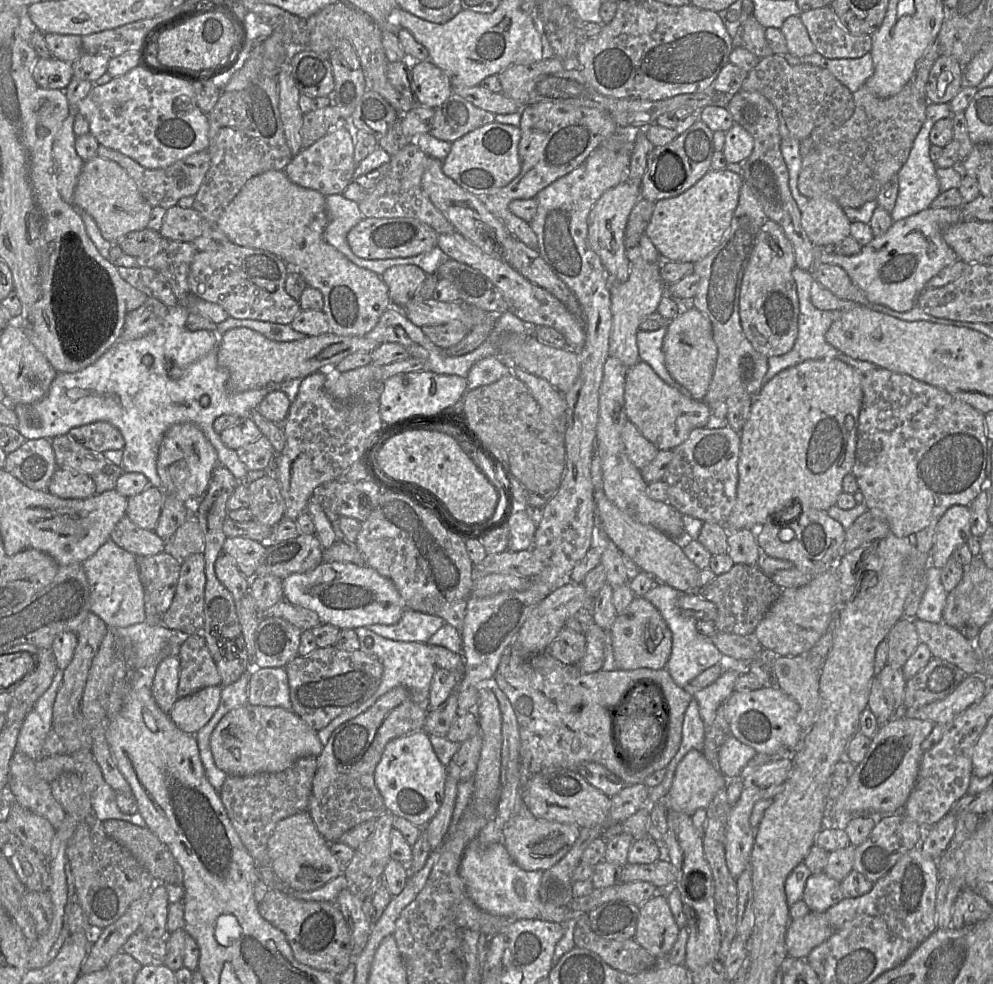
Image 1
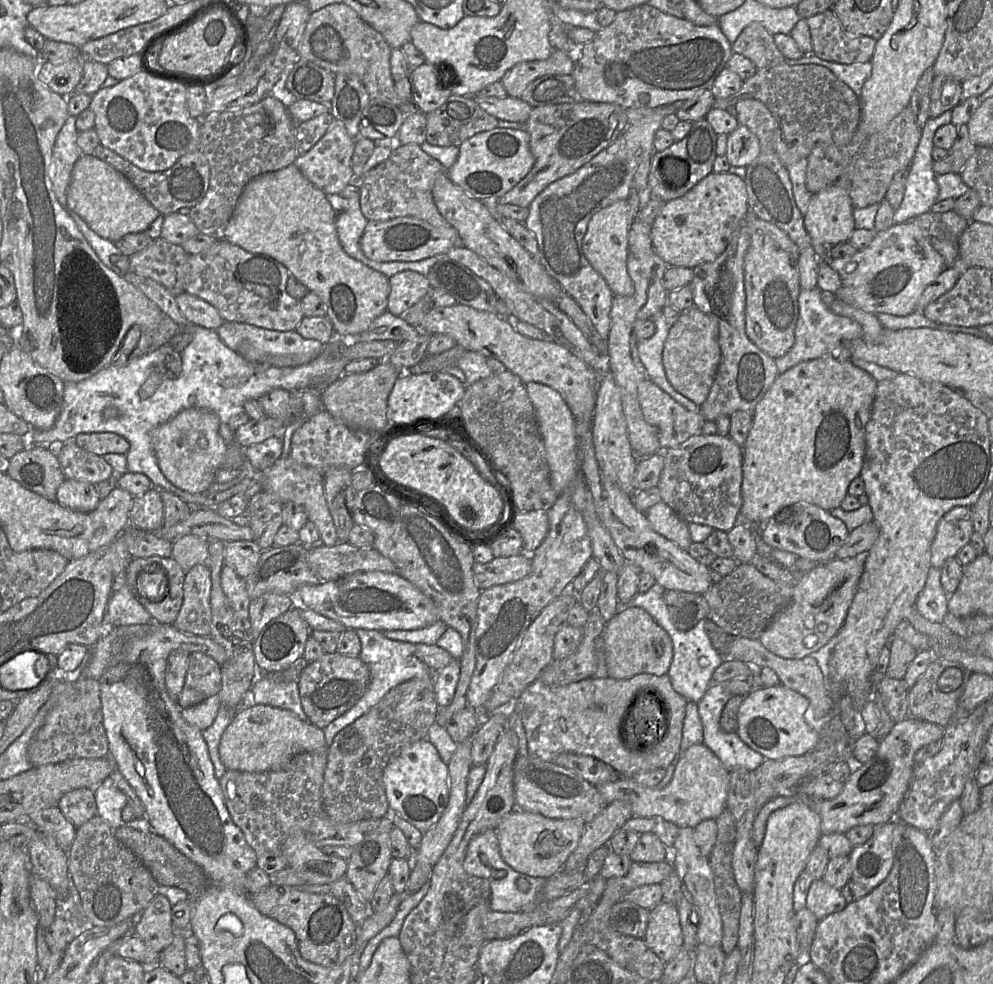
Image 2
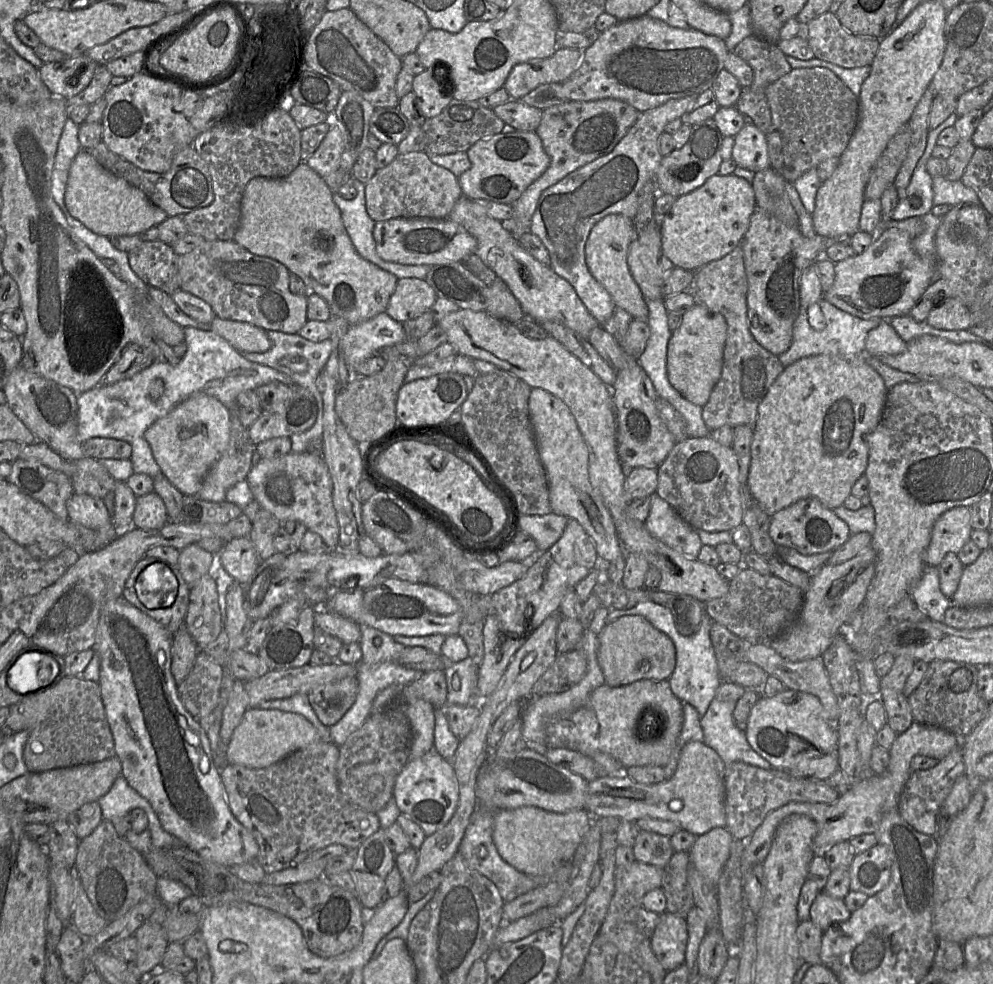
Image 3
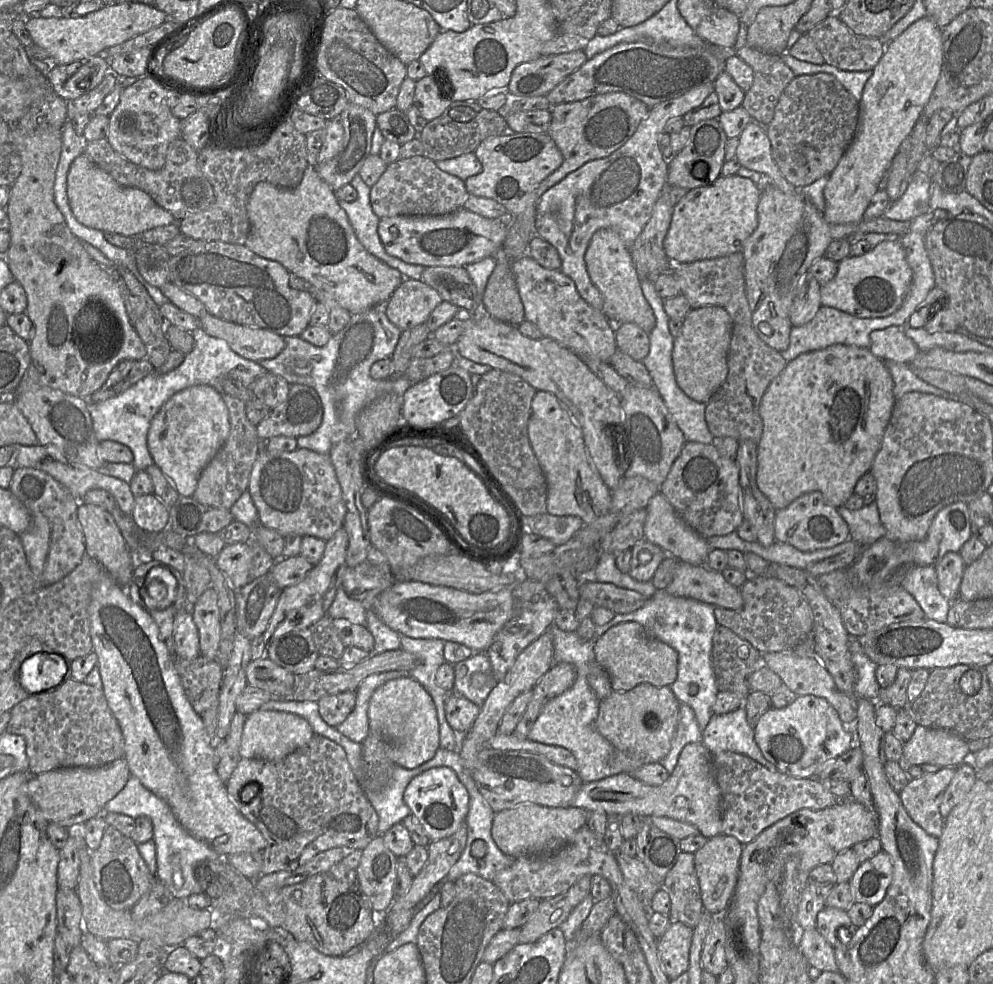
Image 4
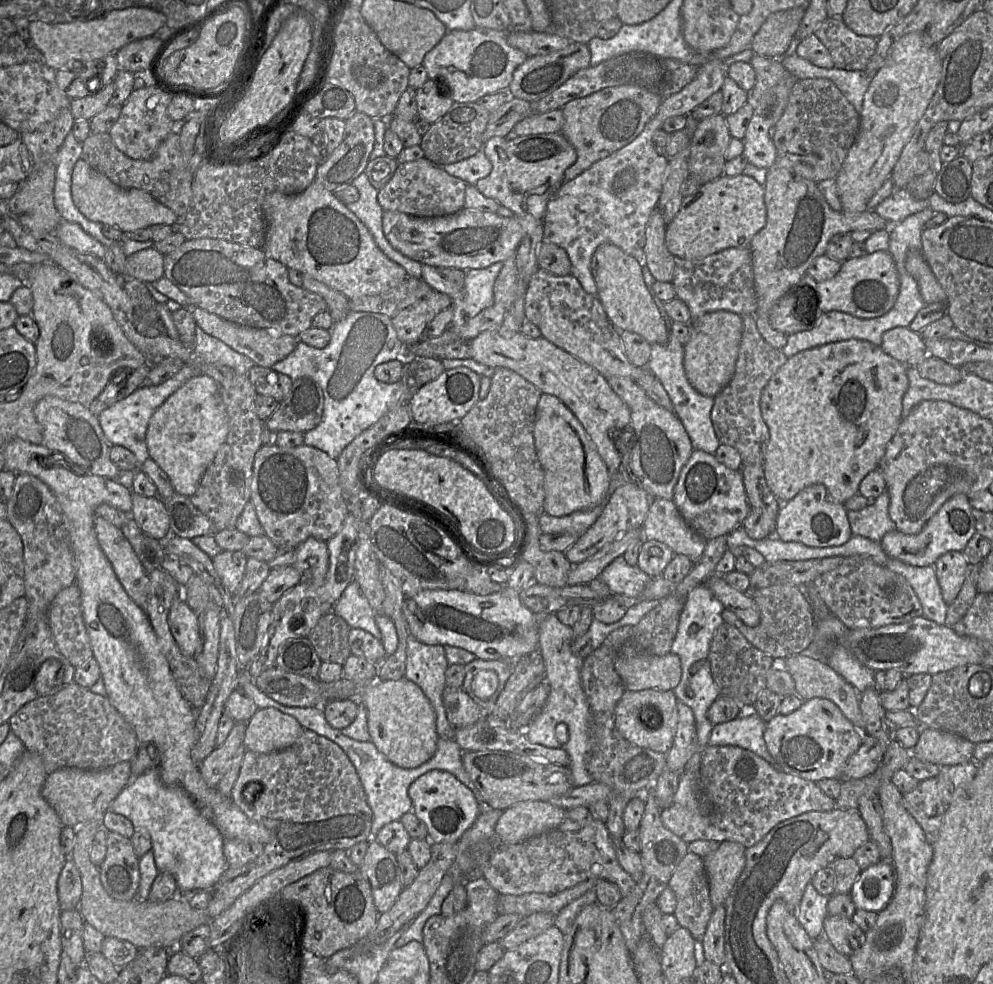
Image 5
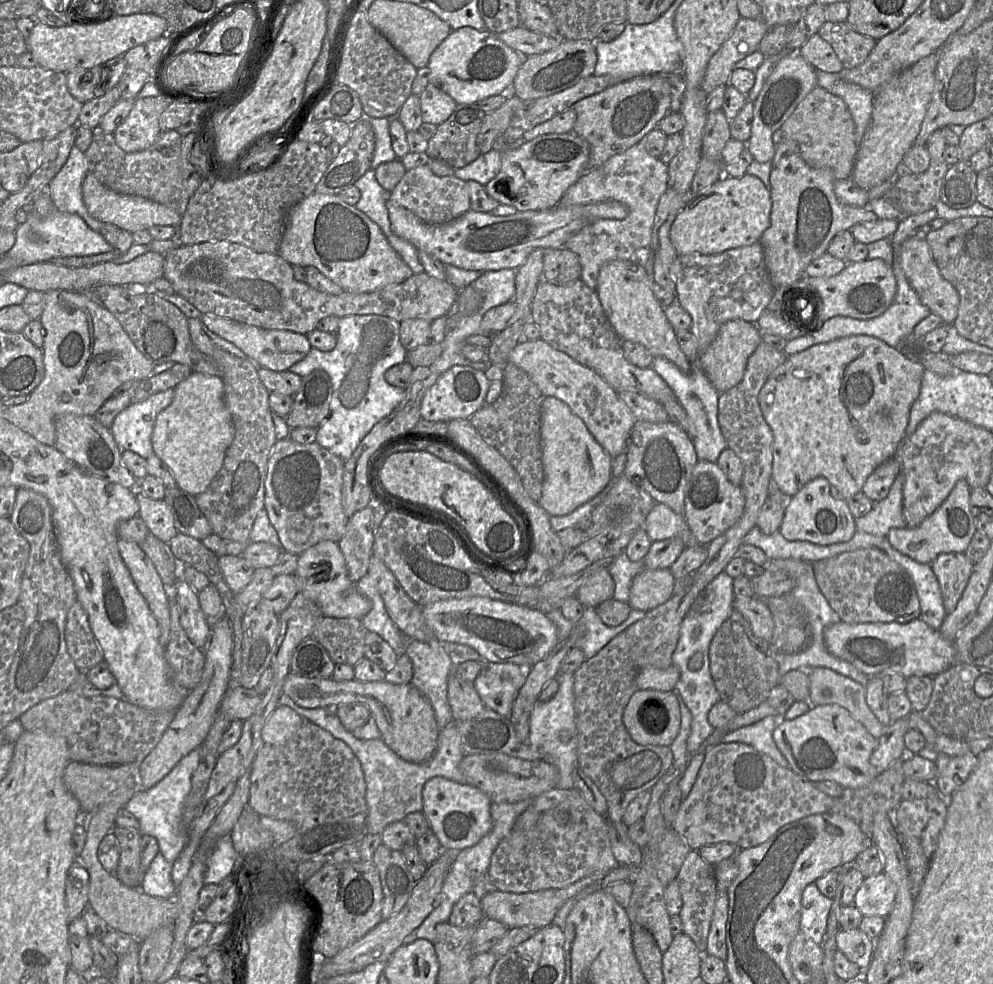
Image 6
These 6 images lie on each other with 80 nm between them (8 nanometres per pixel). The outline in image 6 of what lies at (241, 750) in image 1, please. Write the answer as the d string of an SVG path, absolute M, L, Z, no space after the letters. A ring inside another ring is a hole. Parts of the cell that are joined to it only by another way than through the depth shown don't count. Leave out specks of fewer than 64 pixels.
M279 705L262 729L265 744L280 745L289 740L303 725L304 719L292 708Z

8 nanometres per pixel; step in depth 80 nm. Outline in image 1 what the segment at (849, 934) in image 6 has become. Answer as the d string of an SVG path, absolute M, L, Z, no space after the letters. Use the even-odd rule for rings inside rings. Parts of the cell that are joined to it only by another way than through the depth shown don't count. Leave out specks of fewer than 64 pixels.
M824 871L812 873L808 877L803 900L810 911L826 912L844 898L840 882L828 876Z

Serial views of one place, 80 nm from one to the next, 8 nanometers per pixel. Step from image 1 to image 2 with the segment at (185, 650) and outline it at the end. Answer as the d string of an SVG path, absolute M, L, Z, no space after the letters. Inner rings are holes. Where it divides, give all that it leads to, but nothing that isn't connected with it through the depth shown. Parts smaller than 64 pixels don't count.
M192 652L189 654L189 667L178 703L182 708L194 706L219 695L221 686L221 665L205 653Z

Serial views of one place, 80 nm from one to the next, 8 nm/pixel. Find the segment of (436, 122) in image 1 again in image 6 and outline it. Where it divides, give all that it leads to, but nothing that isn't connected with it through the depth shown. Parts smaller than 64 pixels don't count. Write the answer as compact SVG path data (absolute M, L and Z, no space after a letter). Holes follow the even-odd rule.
M456 104L450 117L437 126L435 134L428 140L426 154L447 162L453 168L462 168L476 160L480 153L477 136L486 113L475 104Z

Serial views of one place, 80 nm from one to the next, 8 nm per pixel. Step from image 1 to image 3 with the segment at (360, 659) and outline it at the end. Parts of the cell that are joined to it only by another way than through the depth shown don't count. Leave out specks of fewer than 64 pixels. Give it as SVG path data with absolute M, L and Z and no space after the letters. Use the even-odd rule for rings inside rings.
M348 677L318 687L307 697L322 724L331 727L351 708L357 693L357 677Z

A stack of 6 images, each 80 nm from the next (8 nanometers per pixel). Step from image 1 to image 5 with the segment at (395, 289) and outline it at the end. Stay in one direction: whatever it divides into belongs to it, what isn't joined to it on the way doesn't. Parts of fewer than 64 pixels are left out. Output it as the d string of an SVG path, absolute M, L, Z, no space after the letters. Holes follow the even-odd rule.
M433 291L427 297L403 309L391 318L398 338L405 346L419 342L426 332L428 323L442 310L452 306L452 299Z

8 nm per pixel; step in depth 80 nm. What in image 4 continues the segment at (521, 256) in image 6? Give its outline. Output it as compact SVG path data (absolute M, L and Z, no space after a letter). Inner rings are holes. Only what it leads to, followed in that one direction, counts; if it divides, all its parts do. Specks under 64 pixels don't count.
M460 208L444 216L393 216L381 218L378 234L385 251L409 264L459 266L492 257L502 248L507 227L499 219L480 216Z

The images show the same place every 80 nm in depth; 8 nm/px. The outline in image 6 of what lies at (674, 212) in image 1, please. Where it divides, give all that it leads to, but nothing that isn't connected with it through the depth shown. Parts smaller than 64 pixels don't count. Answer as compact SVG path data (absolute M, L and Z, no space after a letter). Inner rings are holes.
M750 174L737 178L723 175L710 187L689 194L689 201L671 226L671 243L678 256L714 255L753 245L770 225L771 207L770 191L759 178Z

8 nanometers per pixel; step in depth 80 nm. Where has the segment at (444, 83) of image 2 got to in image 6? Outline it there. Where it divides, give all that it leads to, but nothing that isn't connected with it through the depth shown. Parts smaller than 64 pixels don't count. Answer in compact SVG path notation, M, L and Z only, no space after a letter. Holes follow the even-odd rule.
M431 83L419 95L419 100L422 121L437 126L450 117L457 104L452 97Z

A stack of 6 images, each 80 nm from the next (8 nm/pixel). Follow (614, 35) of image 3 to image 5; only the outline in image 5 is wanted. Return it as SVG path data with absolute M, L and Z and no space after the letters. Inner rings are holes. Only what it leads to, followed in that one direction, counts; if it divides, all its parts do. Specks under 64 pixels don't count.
M628 52L581 69L568 78L561 86L540 100L530 102L531 114L542 114L561 109L568 102L584 98L614 86L635 85L665 99L685 87L696 76L699 66L672 58L659 57L646 52Z

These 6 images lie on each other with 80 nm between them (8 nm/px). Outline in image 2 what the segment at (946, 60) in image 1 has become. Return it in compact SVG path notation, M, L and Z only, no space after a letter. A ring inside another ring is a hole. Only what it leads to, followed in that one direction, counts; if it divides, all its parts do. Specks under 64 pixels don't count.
M945 75L934 76L930 93L930 117L952 110L961 101L962 82Z

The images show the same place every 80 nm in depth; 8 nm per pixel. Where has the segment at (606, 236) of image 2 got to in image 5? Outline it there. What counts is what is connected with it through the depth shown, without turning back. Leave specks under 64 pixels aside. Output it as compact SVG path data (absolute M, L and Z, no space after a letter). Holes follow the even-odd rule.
M604 243L593 254L591 270L597 286L597 297L617 330L637 333L650 344L664 344L668 341L670 327L662 318L644 282L637 256L626 254L613 244Z

